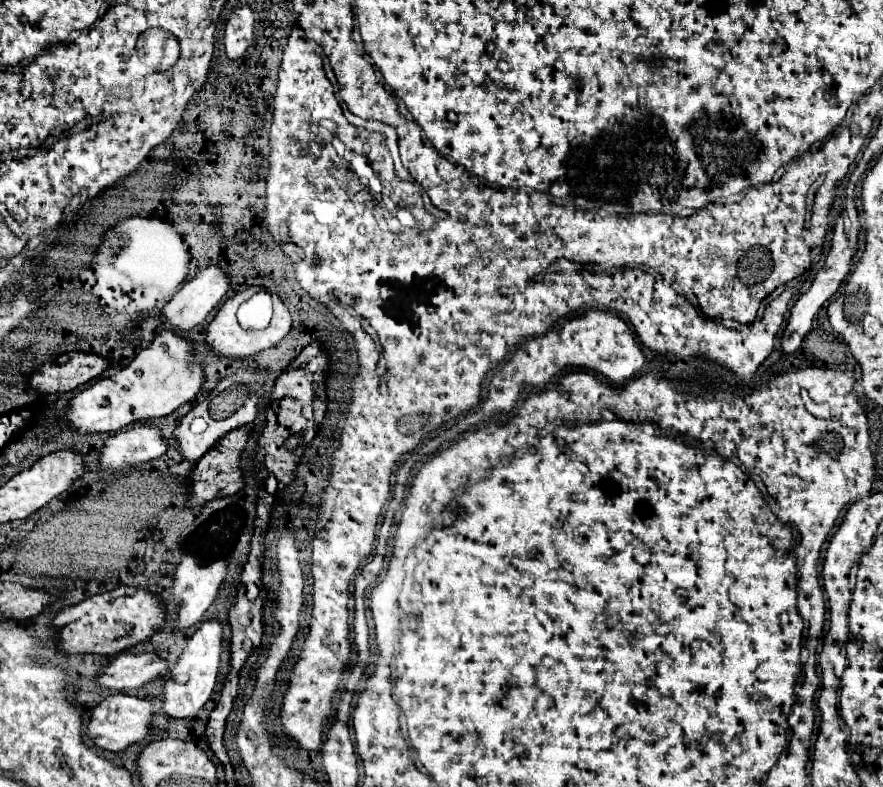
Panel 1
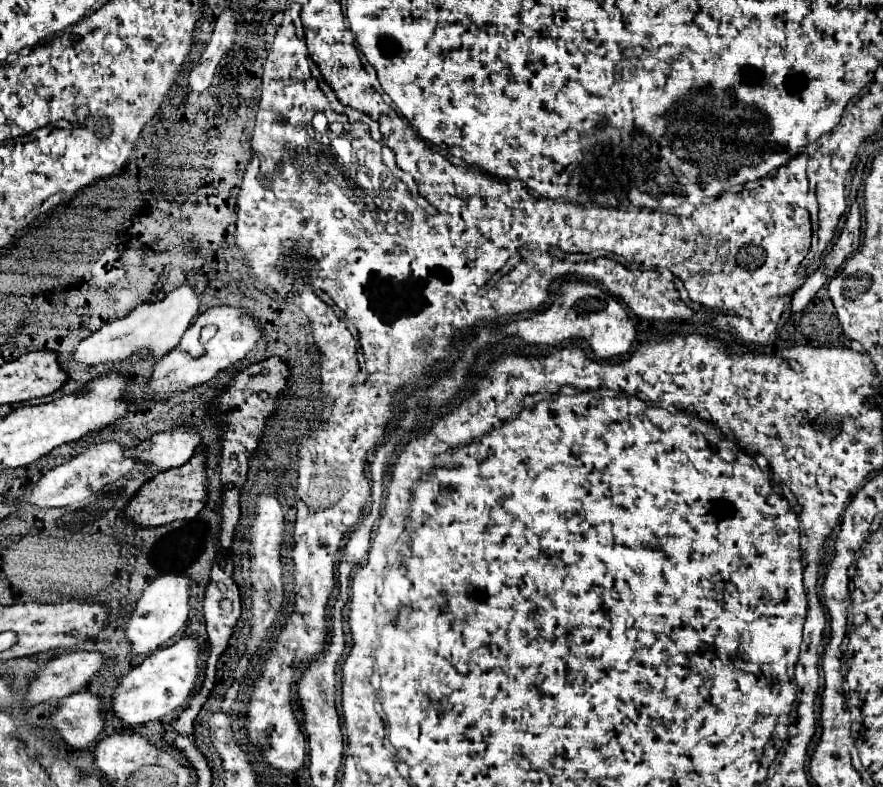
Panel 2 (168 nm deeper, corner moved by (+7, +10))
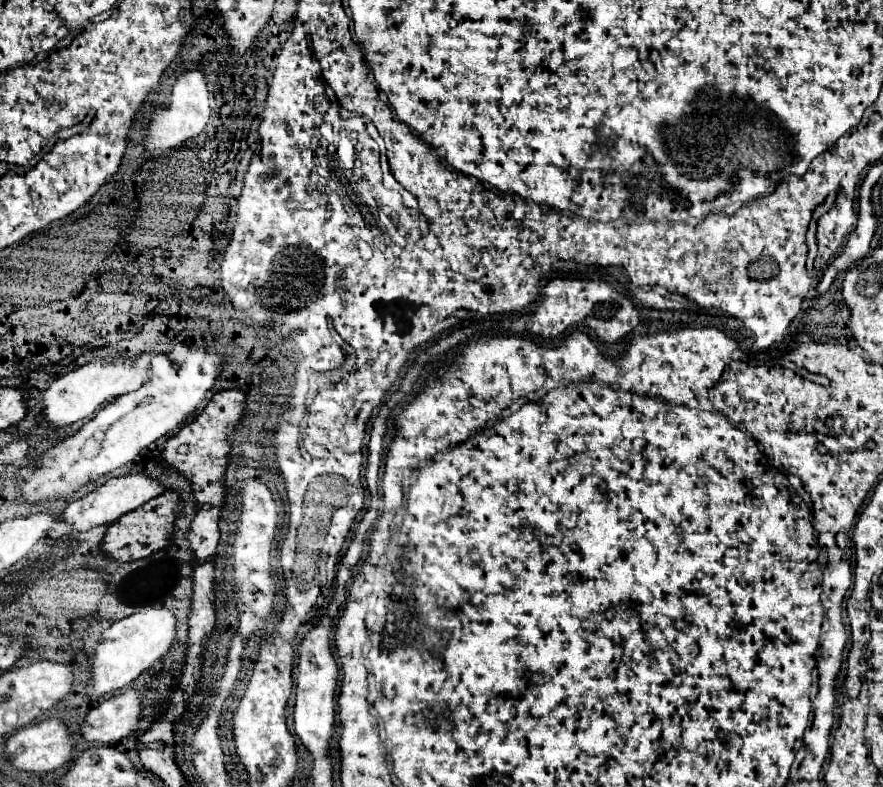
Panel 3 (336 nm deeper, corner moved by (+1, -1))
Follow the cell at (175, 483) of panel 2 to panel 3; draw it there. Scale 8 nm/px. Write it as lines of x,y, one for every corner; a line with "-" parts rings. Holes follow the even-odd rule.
165,491
159,497
155,497
153,501
147,501
145,505
141,505
139,509
133,509
131,513
125,513
119,521
109,525
109,531
103,537
101,543
101,551
117,563
127,563
127,561
137,561
137,559
145,559
151,553
163,549
169,541
169,535
173,531
173,521
175,521
175,513
183,507
183,503
179,501
179,495
175,491

